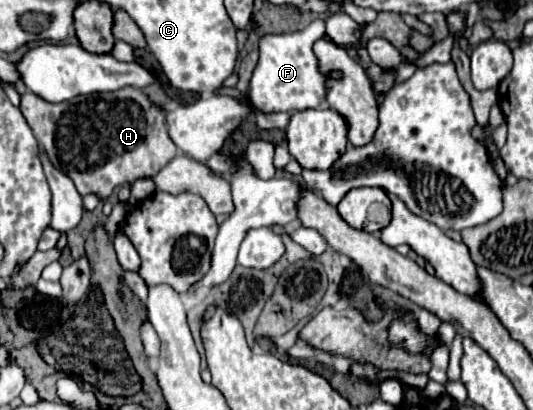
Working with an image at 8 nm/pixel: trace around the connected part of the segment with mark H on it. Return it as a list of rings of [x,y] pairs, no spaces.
[[[128,87],[118,89],[116,93],[94,93],[74,97],[64,103],[48,103],[42,97],[36,97],[32,91],[26,91],[20,101],[20,111],[32,127],[38,143],[48,153],[50,161],[74,181],[80,195],[98,193],[102,199],[106,199],[122,183],[132,183],[138,177],[154,177],[178,153],[178,147],[168,135],[162,109],[140,89]]]

